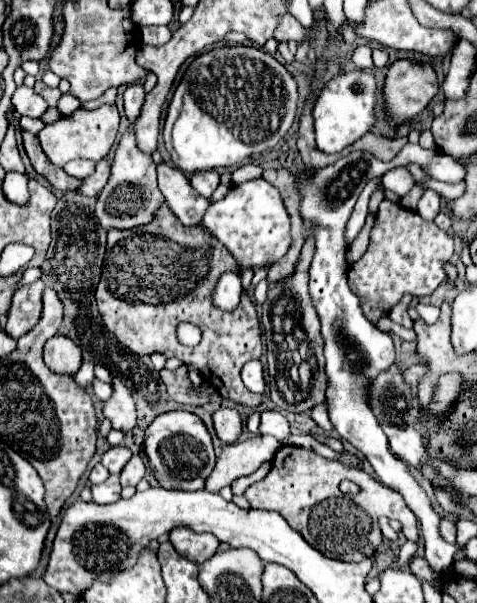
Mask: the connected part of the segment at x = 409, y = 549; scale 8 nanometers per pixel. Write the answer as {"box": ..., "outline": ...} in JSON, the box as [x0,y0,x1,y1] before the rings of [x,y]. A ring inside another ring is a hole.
{"box":[391,540,417,568],"outline":[[[407,540],[407,542],[401,546],[401,552],[399,552],[399,554],[403,554],[403,556],[399,556],[399,560],[397,560],[395,564],[391,564],[391,568],[407,566],[407,562],[411,560],[411,556],[415,556],[415,552],[417,552],[417,544],[411,542],[411,540]]]}

